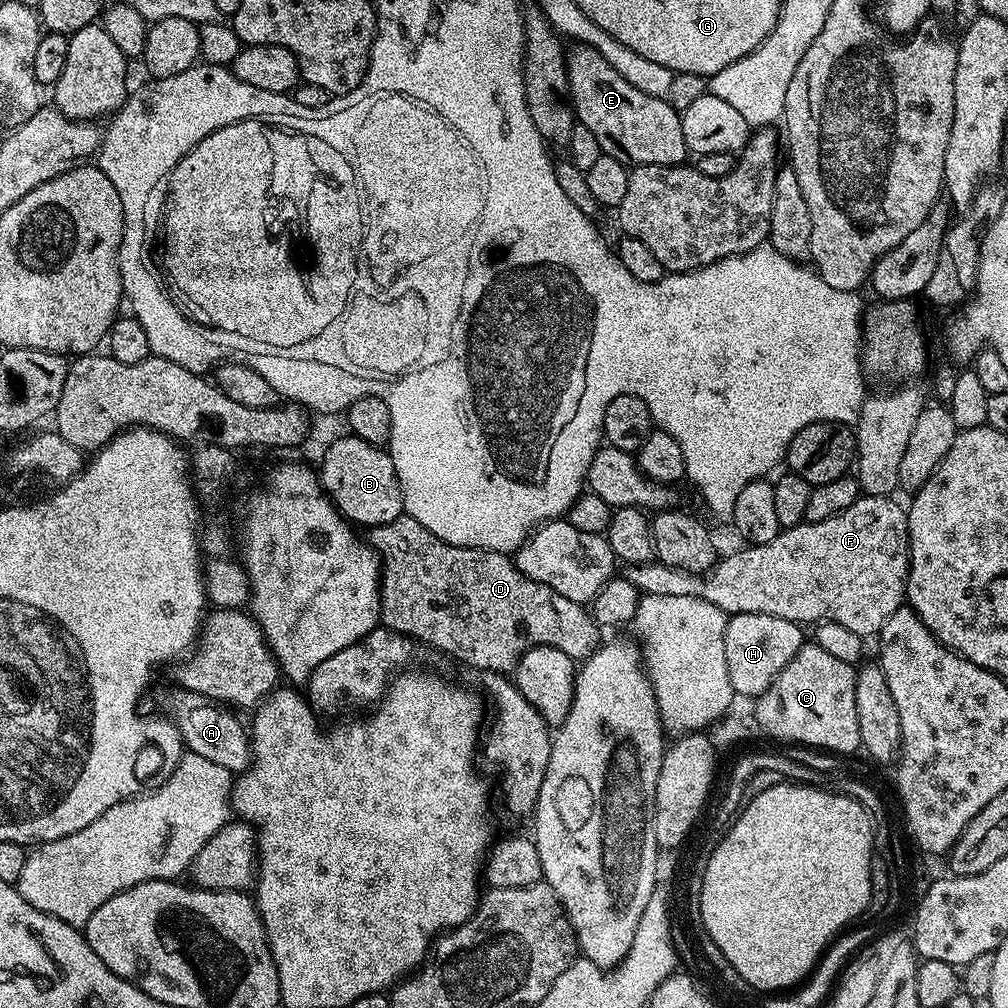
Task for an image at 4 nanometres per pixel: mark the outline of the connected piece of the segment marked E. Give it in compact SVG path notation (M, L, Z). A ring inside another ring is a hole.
M581 44L573 45L572 48L569 49L565 61L567 77L570 78L569 99L572 101L577 123L590 130L598 141L601 153L633 167L644 164L675 168L683 165L687 161L684 159L689 159L690 153L686 146L686 138L682 138L680 112L675 106L665 97L645 94L627 82L596 48Z

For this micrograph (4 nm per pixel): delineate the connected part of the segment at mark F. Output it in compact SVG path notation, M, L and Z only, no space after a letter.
M861 495L860 499L842 514L834 514L834 518L826 518L826 522L814 522L795 524L792 528L783 529L775 538L774 542L765 544L753 544L744 546L741 552L732 552L729 556L721 555L714 567L709 572L703 574L698 572L687 572L671 568L659 562L651 564L634 564L627 569L626 575L630 582L646 596L650 594L682 594L683 596L697 596L706 602L714 602L718 610L727 612L729 616L736 616L739 612L749 612L750 614L770 614L778 618L786 618L790 622L804 626L815 626L822 620L833 620L838 622L838 626L846 626L846 630L854 630L854 634L865 638L875 637L879 633L880 627L894 614L906 600L906 589L908 587L908 514L905 505L895 504L892 496L866 496Z

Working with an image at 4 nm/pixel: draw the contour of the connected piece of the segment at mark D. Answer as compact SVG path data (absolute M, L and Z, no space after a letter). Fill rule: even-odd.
M401 514L394 518L394 522L389 524L377 524L367 533L366 539L373 548L376 549L376 555L380 557L382 565L382 583L380 586L380 624L383 627L400 632L403 636L411 638L413 641L421 640L424 644L429 644L432 648L437 648L440 652L445 652L448 656L453 656L456 660L461 660L464 664L469 664L472 668L480 668L481 673L499 672L508 674L515 669L516 663L526 654L526 650L537 648L538 646L554 646L554 650L562 650L571 660L583 662L600 647L602 643L602 629L593 618L591 611L585 605L578 602L570 602L570 598L565 598L563 594L558 594L558 590L550 590L550 586L542 586L542 582L534 582L518 570L515 559L511 555L502 552L487 552L481 548L459 548L453 544L442 542L422 522L418 522L413 516Z

